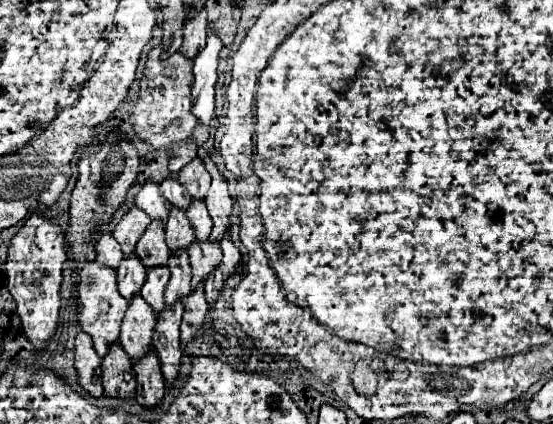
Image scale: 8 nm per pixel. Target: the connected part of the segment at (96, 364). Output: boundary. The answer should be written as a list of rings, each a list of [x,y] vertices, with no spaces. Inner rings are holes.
[[[84,331],[76,335],[76,361],[74,361],[80,377],[80,385],[94,397],[104,393],[102,389],[102,359],[94,351],[92,337]]]

